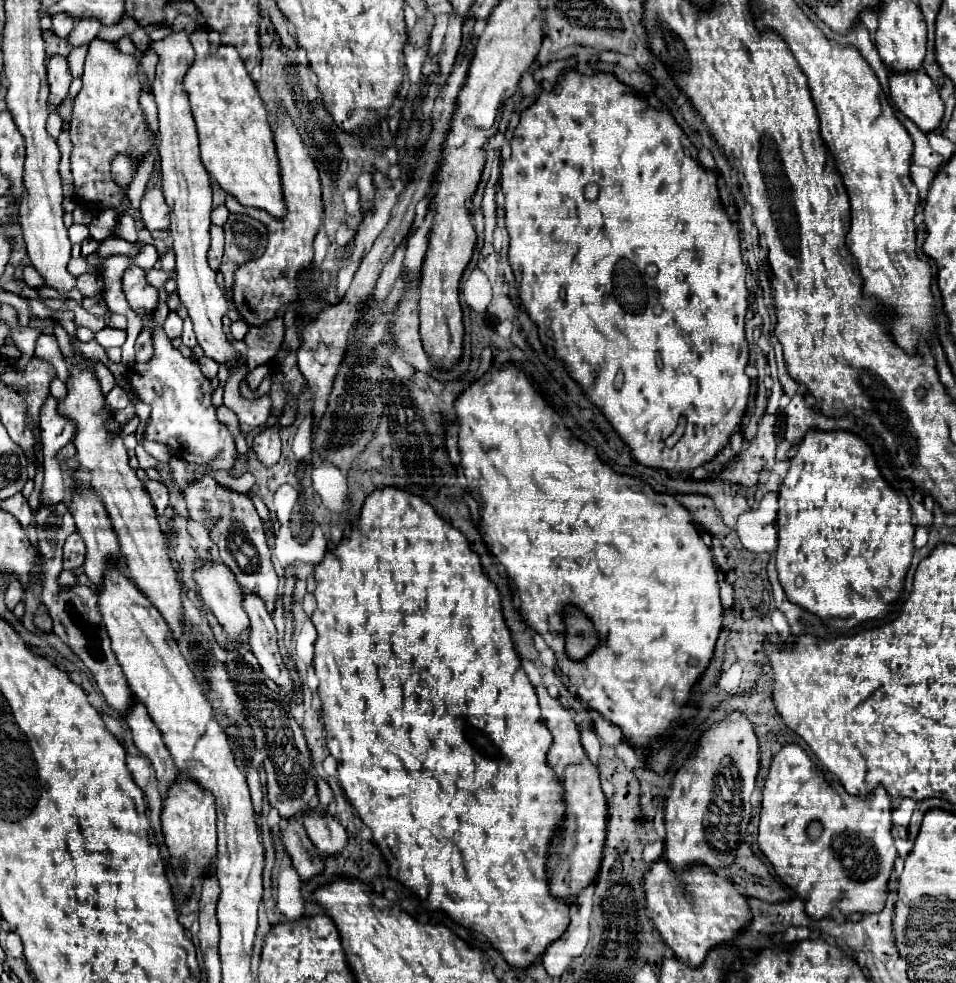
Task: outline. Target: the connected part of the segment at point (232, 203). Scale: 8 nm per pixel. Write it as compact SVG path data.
M278 113L278 129L274 133L276 139L276 151L280 159L280 173L282 173L282 189L284 189L284 201L286 201L286 217L284 219L272 219L266 211L254 209L254 207L240 207L232 195L226 197L226 207L230 213L250 215L252 219L260 221L268 229L268 247L264 255L252 263L246 263L236 271L236 283L232 289L232 301L240 313L240 317L254 327L260 327L268 321L272 321L278 313L278 309L286 303L292 303L298 297L298 273L308 271L314 267L314 237L320 231L322 219L324 219L324 205L320 197L320 179L316 175L316 165L312 159L308 159L308 149L304 147L296 127L290 119L286 119L286 113Z

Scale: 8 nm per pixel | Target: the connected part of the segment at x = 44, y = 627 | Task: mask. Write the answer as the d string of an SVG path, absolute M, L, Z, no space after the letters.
M40 605L34 613L34 625L38 631L44 631L44 633L52 633L52 619L48 615L48 609L44 605Z

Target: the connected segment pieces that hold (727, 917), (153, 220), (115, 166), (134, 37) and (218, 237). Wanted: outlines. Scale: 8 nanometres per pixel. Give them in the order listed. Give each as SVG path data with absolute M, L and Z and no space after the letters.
M660 859L646 871L644 887L646 905L656 929L676 957L688 967L702 967L712 947L732 943L752 921L746 897L730 885L728 879L718 877L704 865L692 865L688 871L676 873L664 859Z
M152 187L144 193L140 213L146 223L146 229L150 229L150 231L154 231L154 229L166 231L168 229L168 205L158 187Z
M120 155L116 157L116 161L112 161L112 173L114 173L114 179L120 181L120 185L130 185L132 179L134 179L134 165L130 159L126 159L126 155Z
M138 27L130 34L130 38L140 50L147 50L149 47L149 44L142 44L142 42L145 43L150 40L145 27Z
M212 225L210 235L212 235L212 243L210 243L210 251L208 251L208 261L210 261L210 267L214 271L218 271L222 255L224 255L224 231L222 231L222 227Z

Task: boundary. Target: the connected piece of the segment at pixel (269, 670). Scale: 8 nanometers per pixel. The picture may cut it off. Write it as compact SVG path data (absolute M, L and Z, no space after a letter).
M256 595L244 597L244 609L248 611L252 623L252 643L250 643L252 653L256 655L264 675L272 679L278 687L282 687L282 691L288 693L290 703L294 703L294 681L290 679L290 673L280 657L276 627L270 613L266 611L264 603L256 599Z

